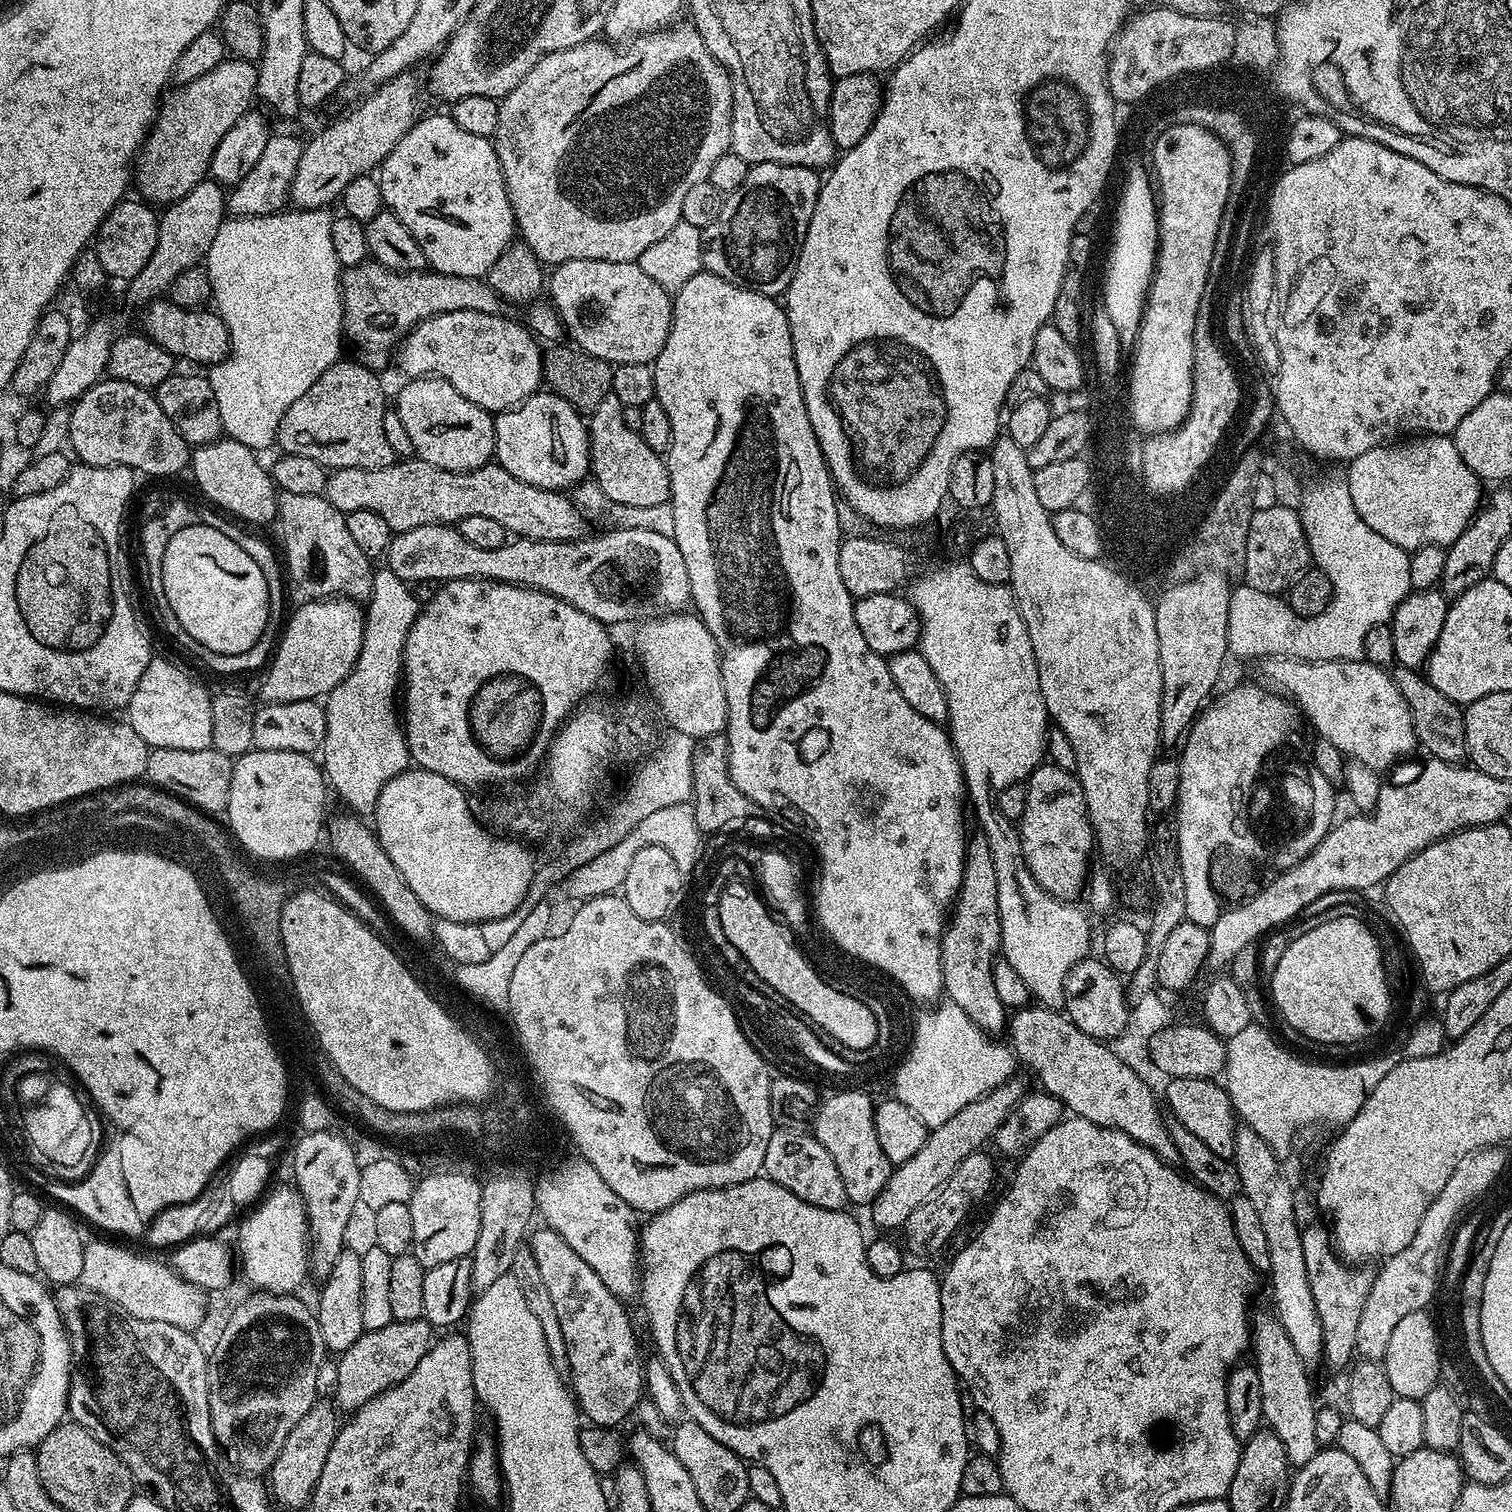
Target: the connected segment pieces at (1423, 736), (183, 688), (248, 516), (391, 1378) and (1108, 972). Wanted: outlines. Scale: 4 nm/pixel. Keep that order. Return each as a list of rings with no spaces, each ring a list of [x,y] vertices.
[[[1399,666],[1393,669],[1390,672],[1392,681],[1398,686],[1402,698],[1406,698],[1406,706],[1410,706],[1417,745],[1421,749],[1425,748],[1431,759],[1441,760],[1447,764],[1461,763],[1468,755],[1464,708],[1446,698],[1446,694],[1442,694],[1442,690],[1437,690],[1429,682],[1427,675],[1421,674],[1417,669]]]
[[[153,658],[138,682],[126,709],[126,722],[148,743],[149,749],[206,750],[212,747],[210,706],[212,696],[176,664]]]
[[[221,438],[210,444],[193,447],[190,452],[190,473],[196,479],[200,492],[221,513],[237,521],[249,520],[252,524],[268,524],[277,519],[276,498],[278,489],[272,483],[267,467],[256,461],[257,453],[242,446],[242,442]]]
[[[393,1320],[391,1324],[382,1326],[382,1330],[364,1332],[350,1350],[339,1353],[336,1364],[336,1400],[337,1409],[351,1414],[362,1407],[370,1398],[382,1394],[394,1387],[402,1378],[422,1362],[434,1343],[434,1329],[427,1320]]]
[[[1092,959],[1079,960],[1066,976],[1062,1012],[1079,1030],[1096,1040],[1111,1042],[1122,1035],[1128,1024],[1130,1000],[1126,995],[1125,981],[1117,972],[1103,959]]]

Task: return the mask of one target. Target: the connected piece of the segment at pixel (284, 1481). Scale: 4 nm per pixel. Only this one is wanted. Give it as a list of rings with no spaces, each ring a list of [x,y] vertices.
[[[318,1400],[286,1436],[279,1457],[268,1472],[270,1494],[281,1507],[284,1505],[288,1508],[298,1508],[309,1503],[312,1491],[321,1477],[322,1467],[326,1464],[330,1447],[339,1432],[340,1417],[337,1415],[337,1409],[329,1401],[326,1403]]]

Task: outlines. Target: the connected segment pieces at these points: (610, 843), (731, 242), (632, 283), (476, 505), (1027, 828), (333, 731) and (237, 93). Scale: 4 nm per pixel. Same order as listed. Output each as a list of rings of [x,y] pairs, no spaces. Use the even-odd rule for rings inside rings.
[[[670,730],[659,744],[658,748],[645,760],[639,768],[634,780],[629,784],[626,794],[608,812],[594,819],[582,832],[578,833],[556,856],[543,863],[541,861],[531,876],[530,888],[525,898],[519,903],[514,911],[504,915],[500,919],[485,920],[480,925],[483,938],[487,947],[494,952],[501,949],[513,933],[519,929],[525,917],[534,909],[539,902],[547,900],[548,892],[563,885],[568,876],[584,866],[591,859],[596,858],[603,851],[613,849],[622,842],[627,834],[630,834],[638,823],[642,822],[647,815],[654,814],[663,807],[687,803],[692,797],[693,790],[693,746],[695,740],[688,734]]]
[[[774,162],[751,165],[746,174],[746,182],[738,186],[738,190],[724,196],[724,205],[722,210],[718,210],[718,218],[714,218],[714,222],[710,222],[710,226],[702,230],[703,271],[718,274],[718,278],[726,282],[737,284],[740,288],[761,292],[773,298],[787,293],[792,276],[798,270],[800,243],[808,239],[810,218],[818,202],[821,183],[821,173],[814,168],[775,164]]]
[[[571,260],[557,264],[551,269],[546,292],[552,295],[550,303],[564,323],[567,339],[580,351],[594,358],[602,358],[613,366],[626,362],[652,364],[658,358],[662,346],[666,346],[672,325],[673,297],[649,274],[644,274],[636,262]]]
[[[404,458],[395,464],[374,470],[338,468],[329,475],[328,481],[325,482],[323,495],[328,497],[328,501],[336,509],[345,514],[354,510],[374,510],[374,514],[382,514],[382,518],[390,522],[393,533],[435,524],[456,526],[462,518],[475,518],[478,514],[482,514],[482,518],[490,518],[493,522],[498,522],[498,526],[502,526],[505,533],[522,540],[566,542],[567,540],[582,540],[590,532],[587,524],[589,521],[585,513],[569,497],[568,501],[563,491],[547,492],[544,488],[530,486],[530,482],[518,482],[514,474],[510,474],[495,462],[475,468],[473,472],[442,470],[419,458]]]
[[[1041,762],[1027,778],[1026,810],[1020,815],[1018,827],[1022,838],[1022,854],[1026,858],[1026,866],[1030,874],[1034,874],[1034,882],[1042,886],[1054,898],[1069,902],[1079,901],[1090,879],[1088,859],[1094,852],[1094,833],[1088,820],[1086,798],[1079,780],[1072,772],[1062,770],[1051,762]]]
[[[386,566],[377,567],[372,573],[372,594],[366,601],[362,650],[358,654],[358,662],[354,662],[354,670],[350,670],[350,674],[346,674],[346,678],[342,678],[342,682],[338,682],[338,686],[334,686],[334,690],[323,701],[326,738],[322,749],[322,771],[331,791],[333,788],[356,814],[375,813],[382,786],[410,767],[408,742],[398,715],[398,693],[402,688],[406,638],[421,607],[414,598],[409,581],[398,578],[398,574]]]
[[[225,58],[214,70],[202,74],[202,78],[173,87],[161,99],[156,121],[134,161],[134,188],[145,201],[157,200],[160,206],[167,206],[206,179],[222,134],[253,107],[256,69],[253,61]]]

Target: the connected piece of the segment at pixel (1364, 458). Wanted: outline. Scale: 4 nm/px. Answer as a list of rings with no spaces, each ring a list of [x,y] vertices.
[[[1420,434],[1399,442],[1380,444],[1374,450],[1366,450],[1366,454],[1358,454],[1347,468],[1350,496],[1363,521],[1370,530],[1382,534],[1386,542],[1394,542],[1394,546],[1409,554],[1422,546],[1452,544],[1458,534],[1466,530],[1468,521],[1476,515],[1482,503],[1482,481],[1468,469],[1466,462],[1462,462],[1462,454],[1458,454],[1456,444],[1448,434]]]

